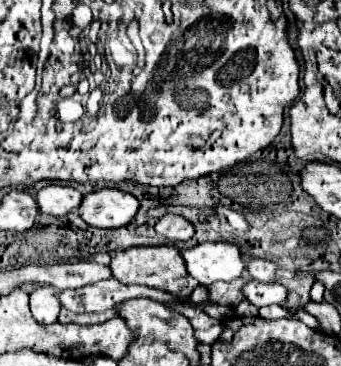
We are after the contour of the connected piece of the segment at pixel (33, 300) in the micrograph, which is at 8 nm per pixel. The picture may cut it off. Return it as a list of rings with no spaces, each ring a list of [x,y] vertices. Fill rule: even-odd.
[[[40,286],[30,294],[30,310],[36,322],[40,324],[54,324],[60,312],[60,302],[58,302],[58,292],[52,286]]]

